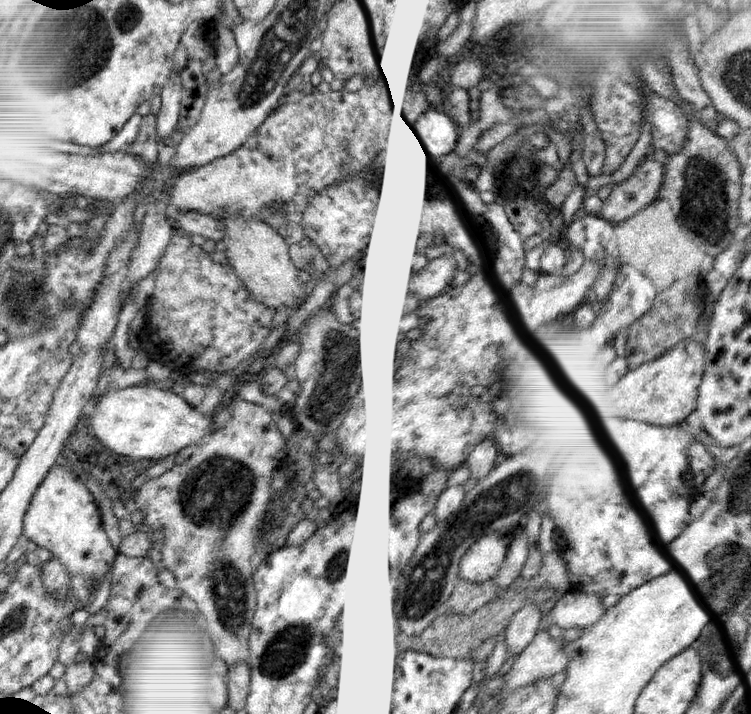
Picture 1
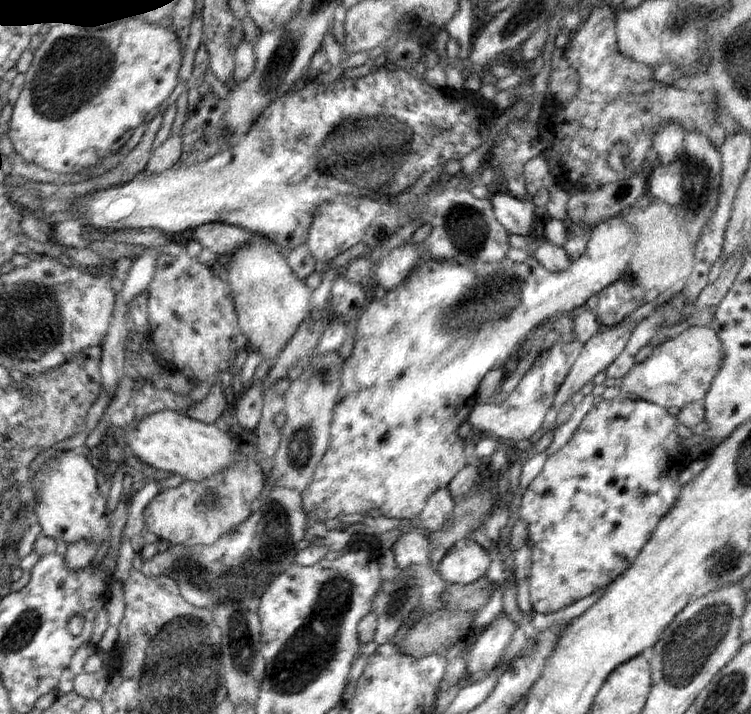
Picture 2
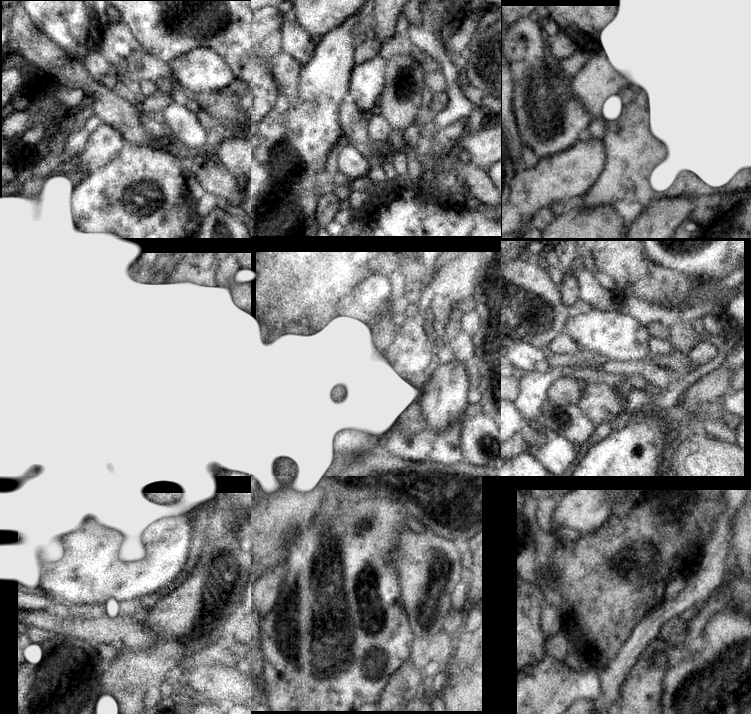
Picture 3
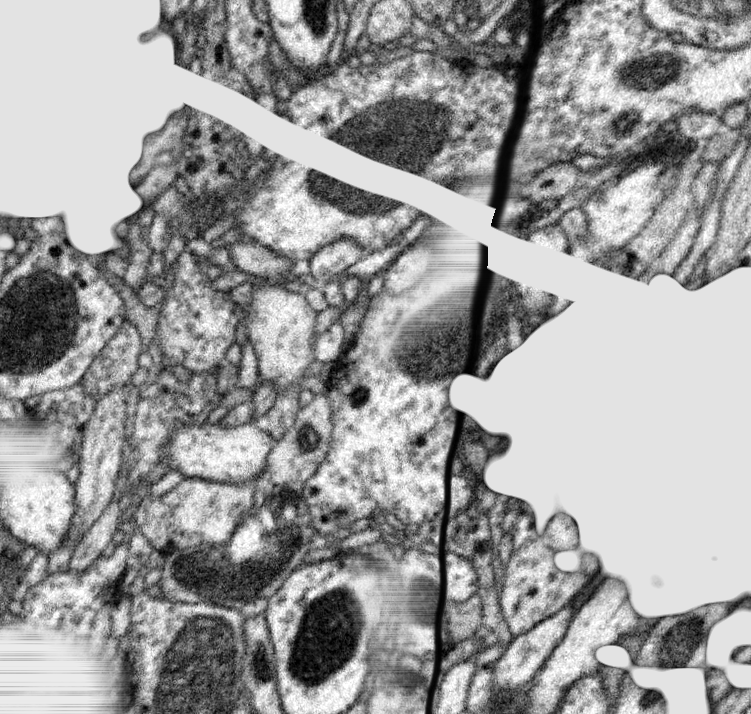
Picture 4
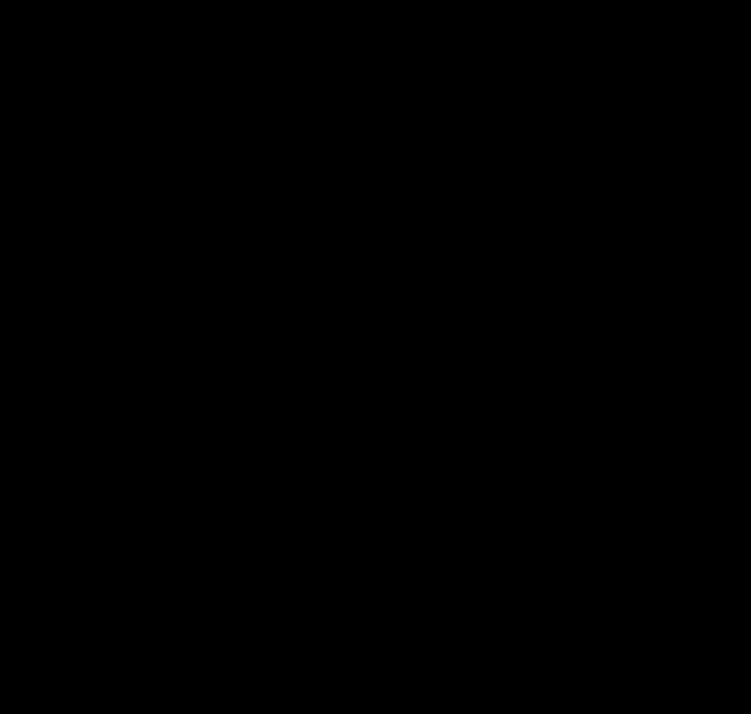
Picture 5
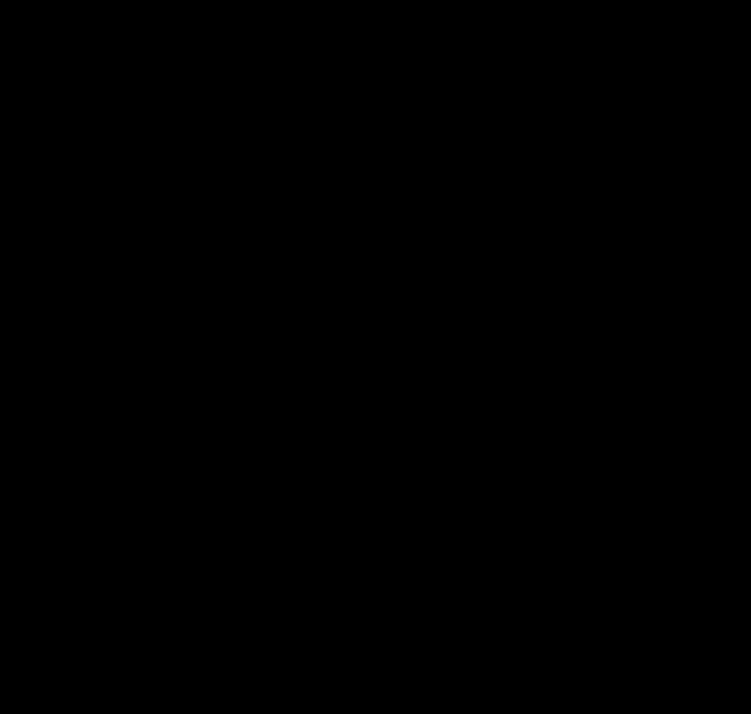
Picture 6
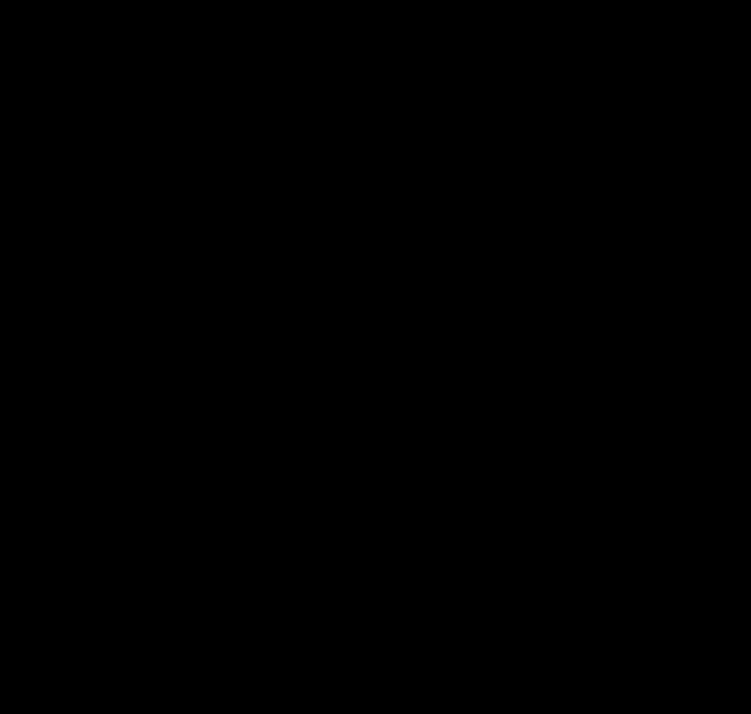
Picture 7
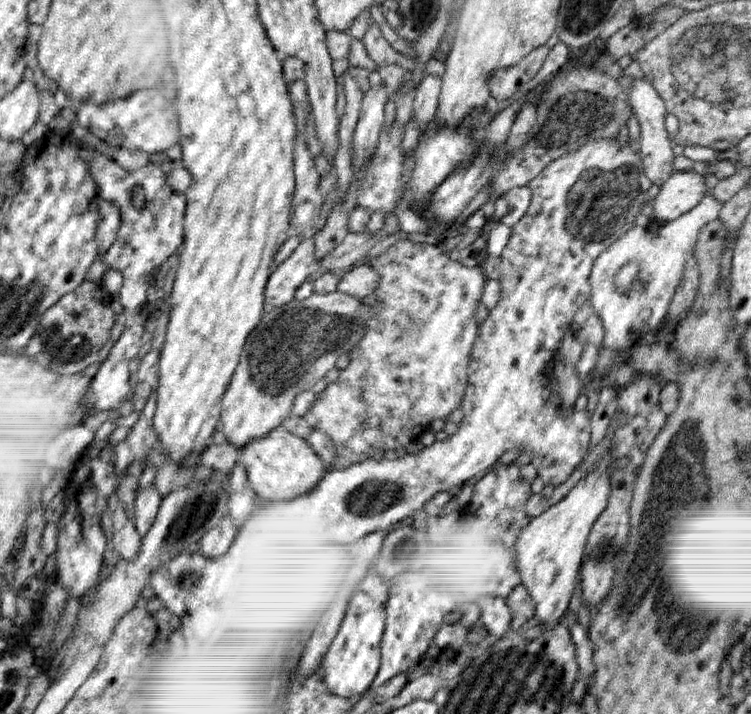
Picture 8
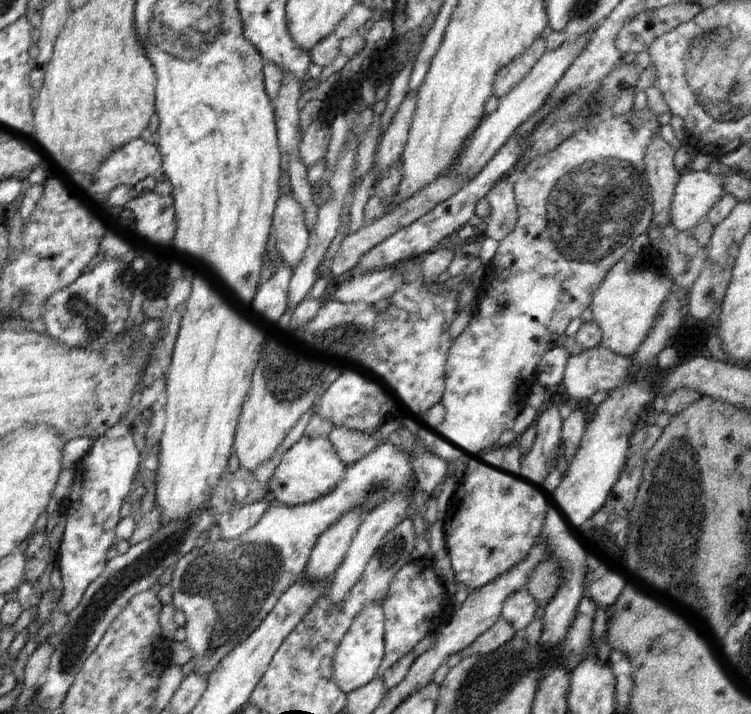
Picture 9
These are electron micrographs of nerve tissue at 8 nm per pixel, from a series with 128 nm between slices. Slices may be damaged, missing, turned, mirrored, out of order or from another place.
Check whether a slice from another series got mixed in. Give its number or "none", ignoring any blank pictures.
3

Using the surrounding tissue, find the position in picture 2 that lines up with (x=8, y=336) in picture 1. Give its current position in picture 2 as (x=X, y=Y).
(x=14, y=352)

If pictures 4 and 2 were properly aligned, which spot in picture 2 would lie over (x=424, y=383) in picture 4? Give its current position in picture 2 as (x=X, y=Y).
(x=428, y=369)

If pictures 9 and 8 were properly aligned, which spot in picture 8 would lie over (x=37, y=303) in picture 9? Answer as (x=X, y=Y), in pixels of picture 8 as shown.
(x=18, y=318)

